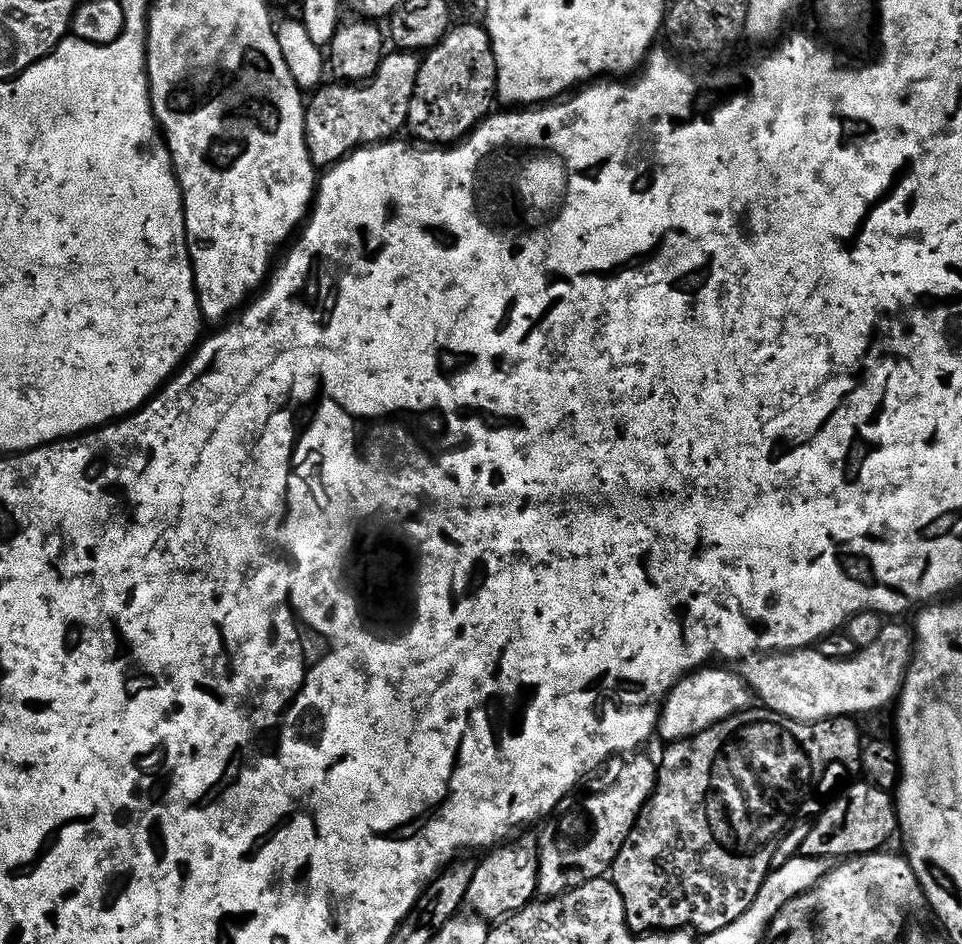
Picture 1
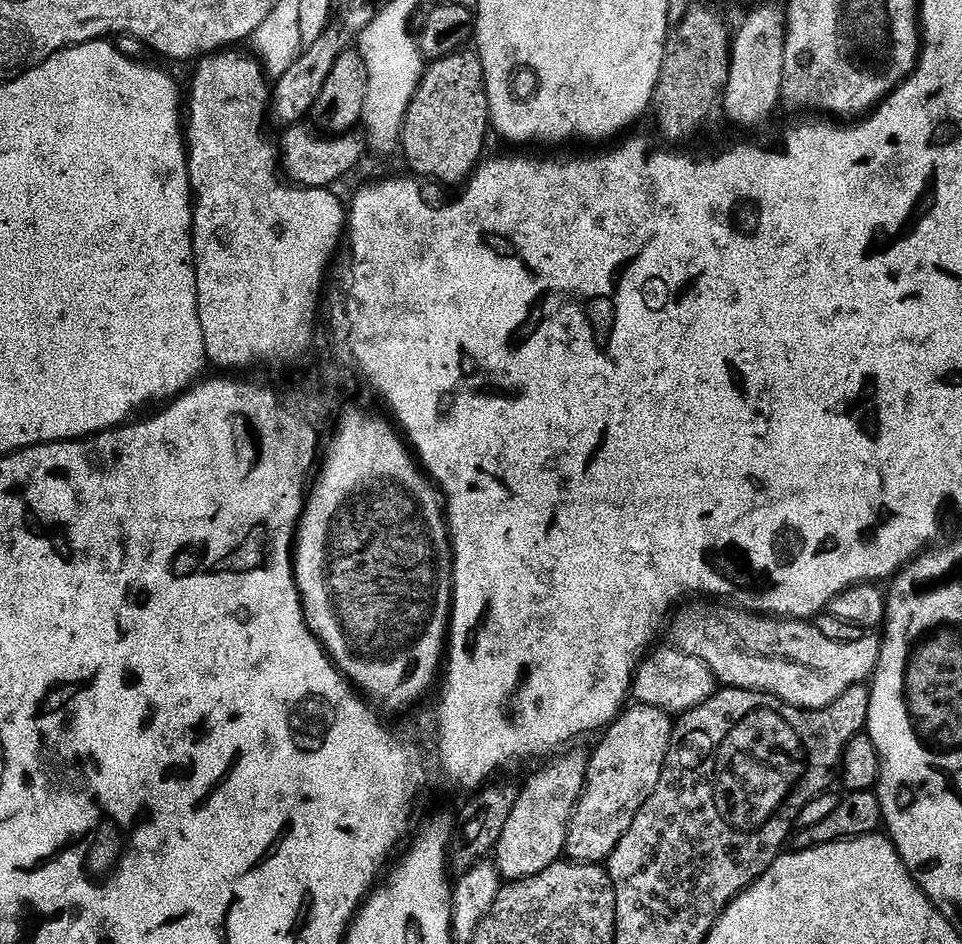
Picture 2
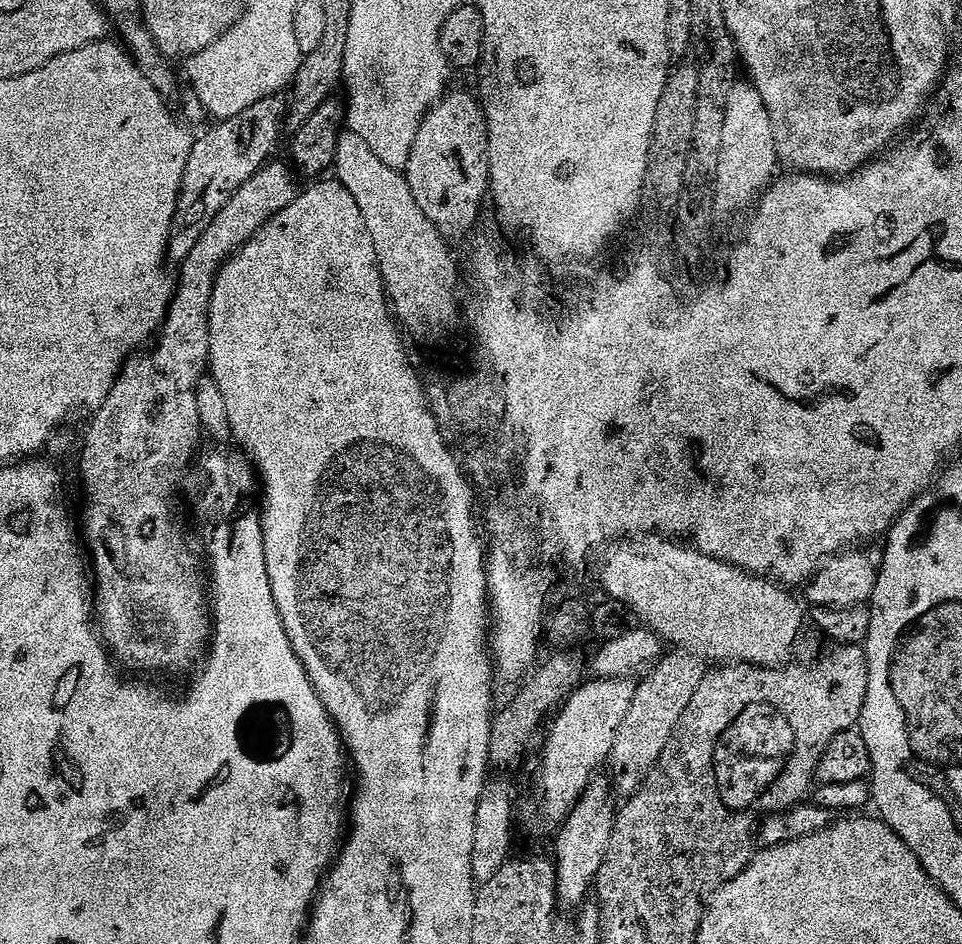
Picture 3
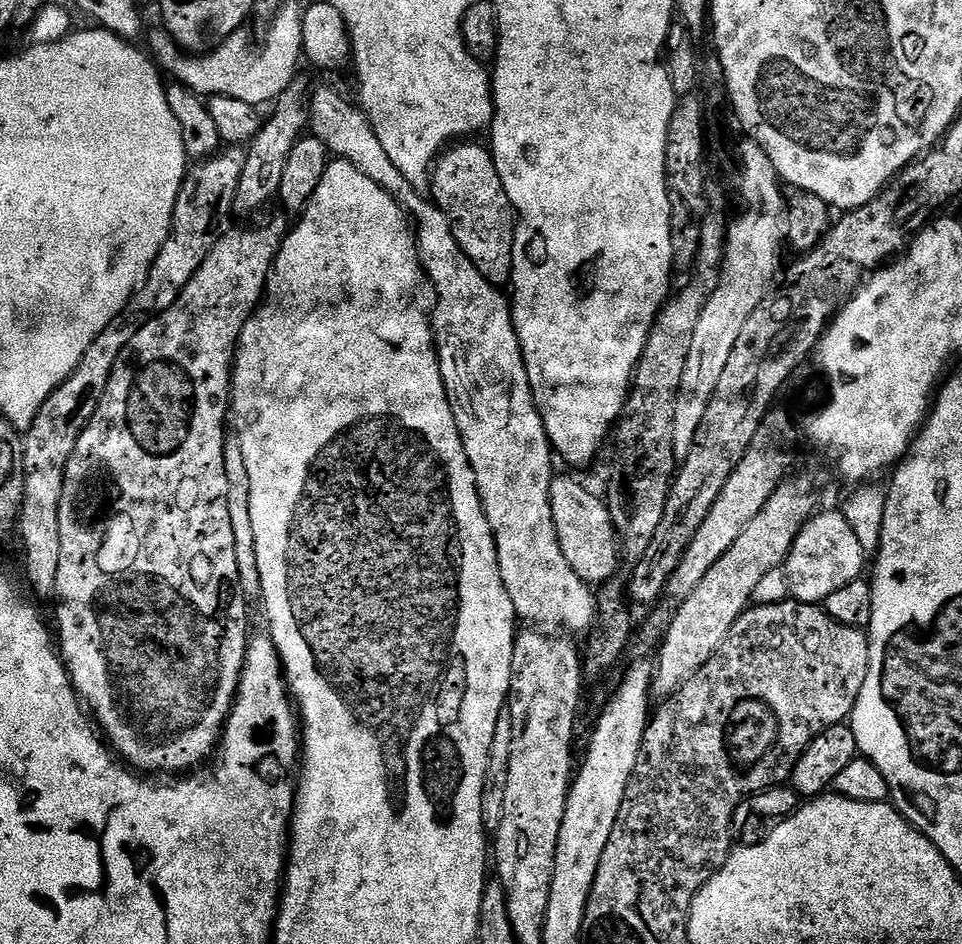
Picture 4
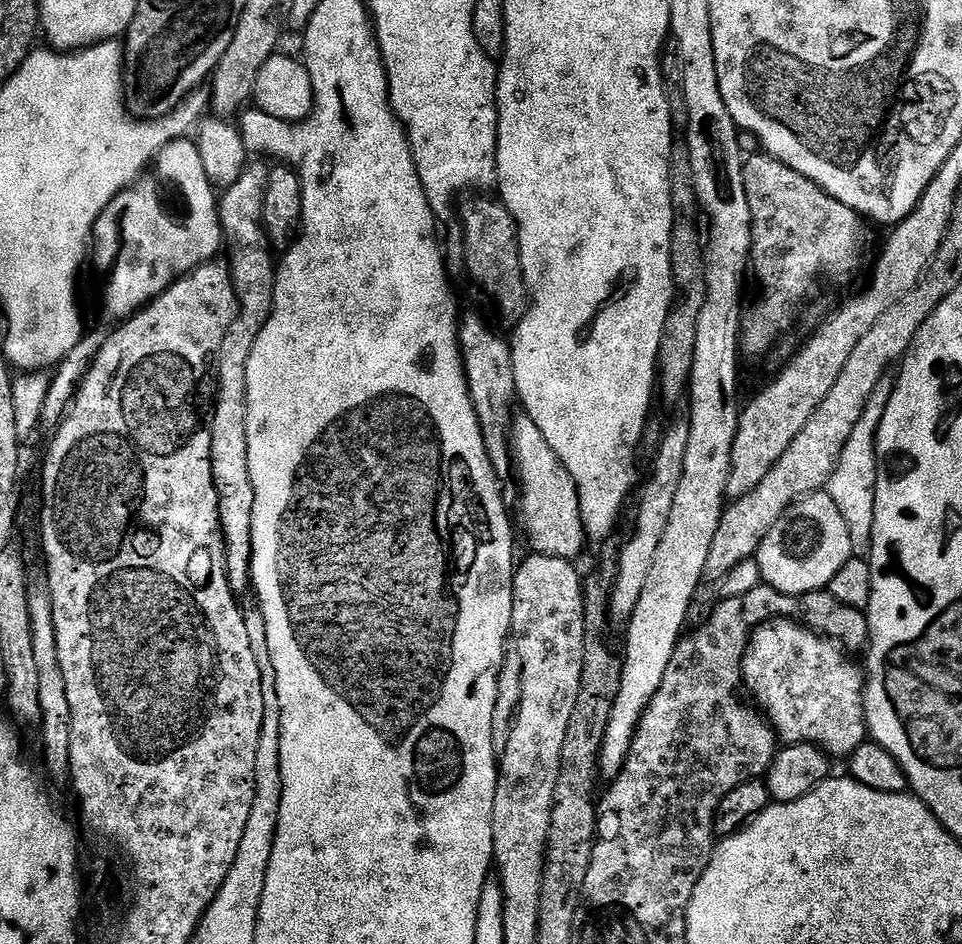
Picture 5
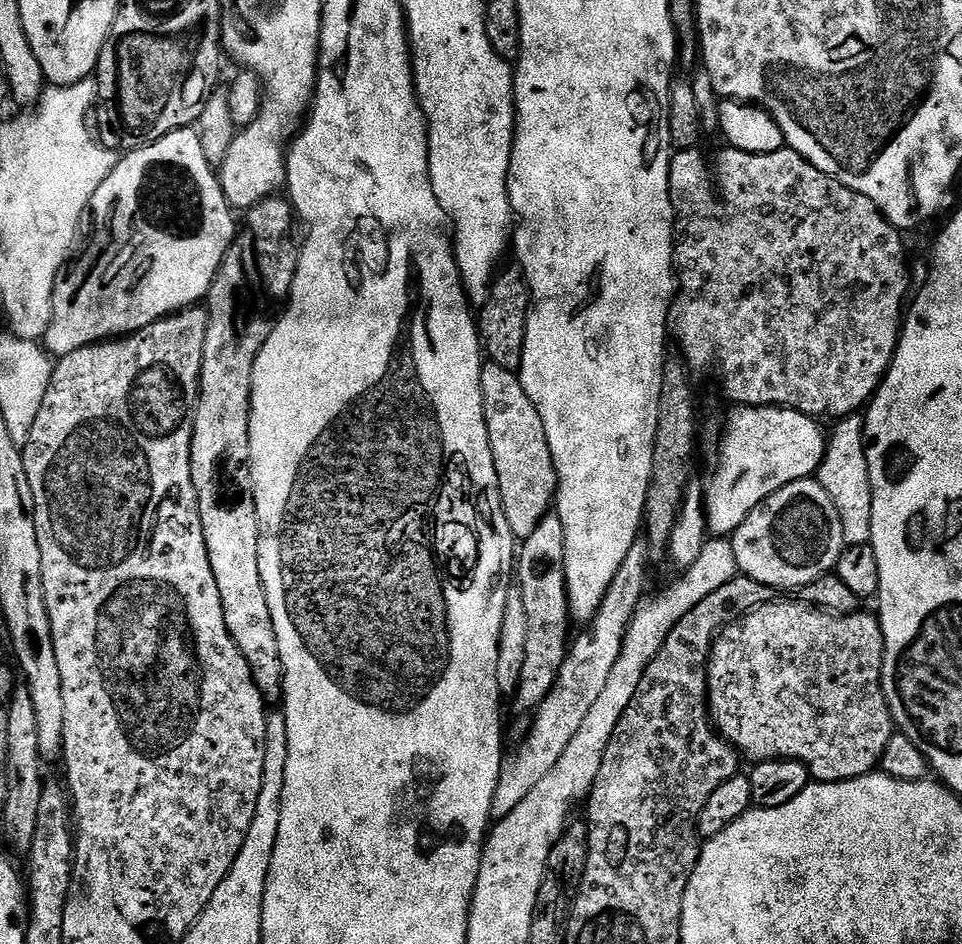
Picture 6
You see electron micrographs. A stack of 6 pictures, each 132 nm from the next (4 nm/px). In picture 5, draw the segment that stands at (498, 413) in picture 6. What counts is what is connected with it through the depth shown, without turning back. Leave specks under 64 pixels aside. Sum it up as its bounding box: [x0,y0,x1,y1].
[510,414,584,561]

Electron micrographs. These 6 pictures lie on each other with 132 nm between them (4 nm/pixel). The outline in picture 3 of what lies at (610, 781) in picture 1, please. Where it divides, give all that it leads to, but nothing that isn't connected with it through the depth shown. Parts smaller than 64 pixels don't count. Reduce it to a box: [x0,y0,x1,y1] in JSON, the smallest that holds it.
[610,650,705,797]

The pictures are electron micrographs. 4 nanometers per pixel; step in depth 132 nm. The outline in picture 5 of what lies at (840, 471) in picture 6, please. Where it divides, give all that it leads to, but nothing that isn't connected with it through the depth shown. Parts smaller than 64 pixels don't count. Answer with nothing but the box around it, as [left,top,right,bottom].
[826,390,889,558]

